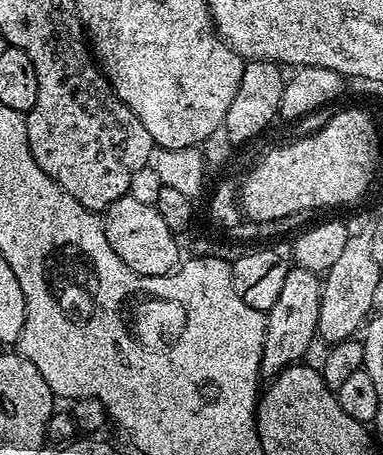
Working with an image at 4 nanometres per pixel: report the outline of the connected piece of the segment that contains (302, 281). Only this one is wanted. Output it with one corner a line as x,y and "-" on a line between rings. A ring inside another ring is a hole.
292,267
291,273
281,286
281,295
277,302
265,313
267,329
263,339
263,353
257,369
260,377
274,378
280,371
291,364
298,364
310,350
311,343
316,343
319,331
319,307
323,286
320,277
308,268

